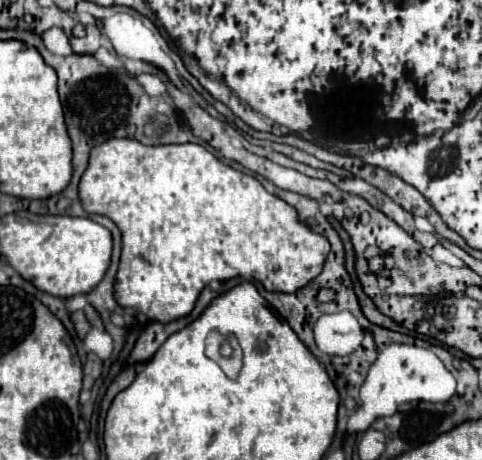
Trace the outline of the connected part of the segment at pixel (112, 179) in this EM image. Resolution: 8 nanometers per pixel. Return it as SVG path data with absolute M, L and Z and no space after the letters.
M110 138L102 144L98 144L92 152L90 152L90 164L88 170L84 172L82 180L80 180L80 200L86 212L94 212L94 214L104 214L108 218L112 218L116 222L116 226L122 232L122 258L120 258L120 268L116 274L116 282L114 282L114 294L120 306L124 308L132 308L136 312L146 314L150 320L158 320L158 322L172 322L176 318L188 316L194 306L196 300L200 296L200 292L206 288L206 284L210 280L230 280L230 278L256 278L264 284L266 290L270 292L296 292L300 288L304 288L306 284L310 284L320 272L322 266L326 262L326 256L330 252L330 242L326 236L316 234L308 228L308 224L304 224L298 218L298 210L294 210L294 206L290 206L286 200L270 194L264 190L264 186L254 178L248 176L244 172L234 170L232 166L222 164L212 152L208 152L204 146L200 144L162 144L162 146L146 146L134 138Z

